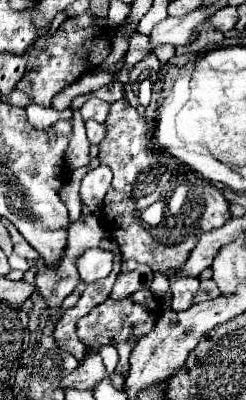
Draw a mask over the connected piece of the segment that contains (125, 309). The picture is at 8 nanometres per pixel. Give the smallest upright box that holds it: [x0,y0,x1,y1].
[78,289,160,375]

